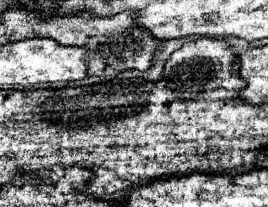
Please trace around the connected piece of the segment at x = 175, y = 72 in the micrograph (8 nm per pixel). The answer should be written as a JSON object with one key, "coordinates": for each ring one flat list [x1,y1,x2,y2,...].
{"coordinates":[[207,38,197,42,187,42,179,50,175,50,165,62,163,80,169,90,179,90,189,94,199,94,217,88,241,90,245,86,245,82,239,78,239,60,229,50,229,44,225,40,207,40]]}

